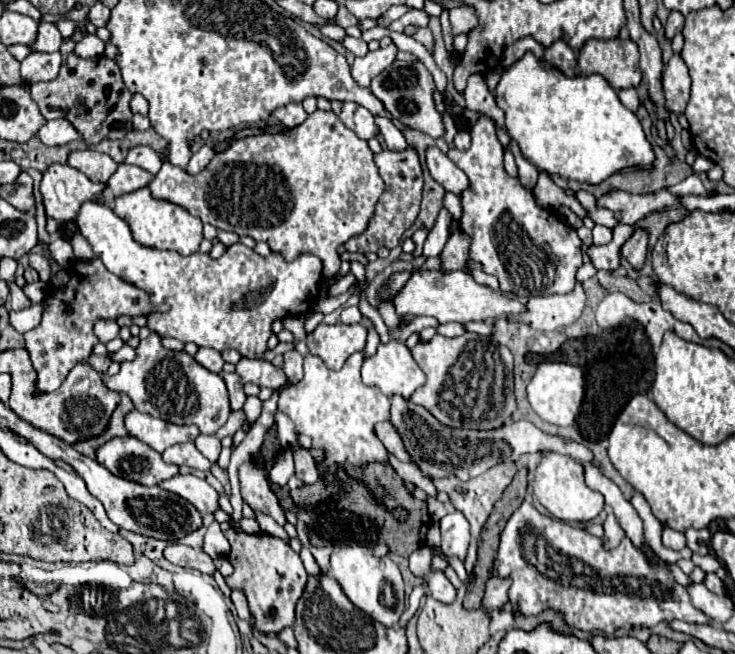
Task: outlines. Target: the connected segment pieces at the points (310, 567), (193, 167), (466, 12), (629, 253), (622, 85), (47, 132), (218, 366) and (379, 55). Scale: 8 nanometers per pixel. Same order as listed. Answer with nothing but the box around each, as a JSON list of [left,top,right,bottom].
[[300,547,321,576],[187,145,215,175],[449,5,477,35],[621,231,647,269],[579,39,639,91],[37,119,79,145],[195,349,225,373],[351,43,397,89]]

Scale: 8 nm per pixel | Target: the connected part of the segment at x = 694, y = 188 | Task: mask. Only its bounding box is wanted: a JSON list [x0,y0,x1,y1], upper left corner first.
[667,175,706,196]

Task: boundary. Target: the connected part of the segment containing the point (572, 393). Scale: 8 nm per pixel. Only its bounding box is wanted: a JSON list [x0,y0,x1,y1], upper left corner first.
[527,363,585,427]

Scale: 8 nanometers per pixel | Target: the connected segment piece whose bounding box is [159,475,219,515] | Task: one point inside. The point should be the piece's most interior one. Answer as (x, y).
(200, 493)

